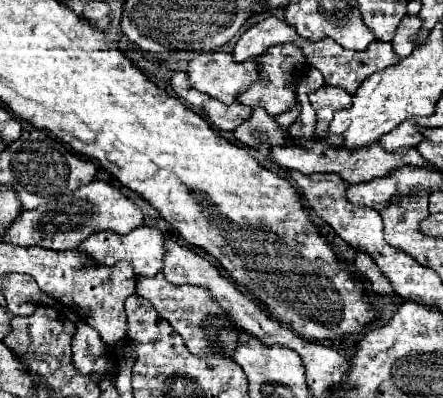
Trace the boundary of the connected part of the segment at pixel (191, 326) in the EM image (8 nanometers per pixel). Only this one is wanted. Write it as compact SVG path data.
M158 273L158 275L152 277L152 279L148 279L148 277L138 277L138 281L136 281L136 295L148 299L148 301L154 305L154 309L160 313L160 317L166 319L166 321L182 335L182 339L184 339L184 343L186 343L186 347L188 347L190 353L194 353L194 355L200 355L200 353L220 353L220 355L228 355L230 349L234 349L236 335L230 333L228 329L222 331L222 335L220 335L224 351L214 351L214 349L208 345L208 341L204 339L204 335L202 335L202 329L200 329L200 327L202 327L202 319L206 319L206 315L226 317L226 319L232 323L232 319L230 319L230 317L218 307L218 303L210 297L210 291L208 291L206 287L194 287L194 285L182 285L182 287L180 287L180 285L172 285L172 283L168 283L168 281L164 279L162 273Z

